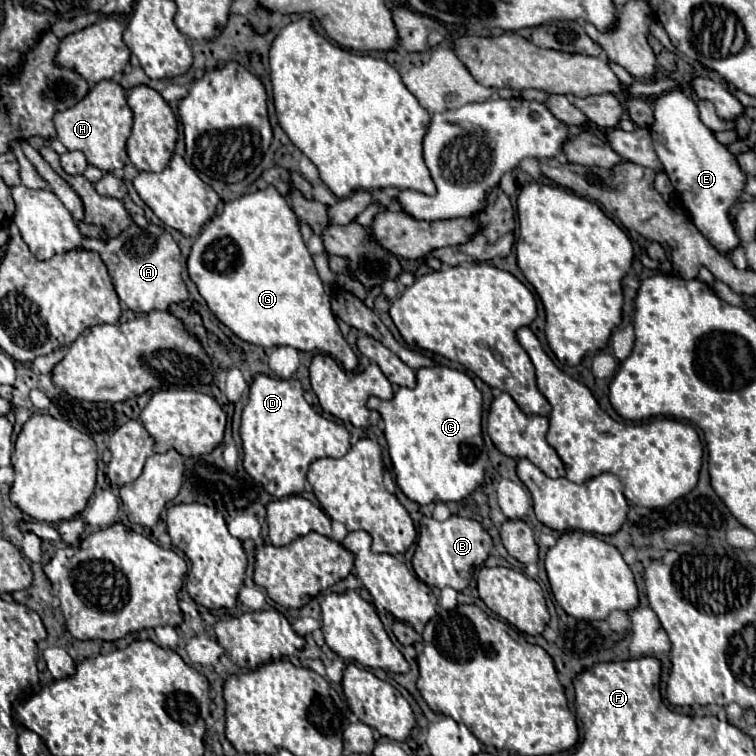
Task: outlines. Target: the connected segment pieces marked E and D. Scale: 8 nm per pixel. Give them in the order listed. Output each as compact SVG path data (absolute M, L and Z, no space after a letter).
M677 89L655 101L655 123L651 125L651 137L655 153L695 227L721 255L731 253L739 247L739 237L731 223L729 211L741 199L747 185L747 175L741 171L737 157L715 139L711 129L701 123L695 101Z
M263 373L251 383L249 401L241 415L241 439L245 471L277 499L305 489L305 475L315 459L343 457L351 447L349 431L341 423L319 415L305 401L299 379L277 379Z

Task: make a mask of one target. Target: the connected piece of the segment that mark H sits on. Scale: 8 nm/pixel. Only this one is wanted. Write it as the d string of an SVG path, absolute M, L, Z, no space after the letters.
M101 81L87 93L87 99L83 103L77 103L75 107L61 111L53 117L57 139L69 149L69 151L83 151L87 157L87 163L101 169L103 173L113 173L123 169L127 161L125 143L131 135L131 123L133 115L127 107L125 91L121 85L113 81Z

